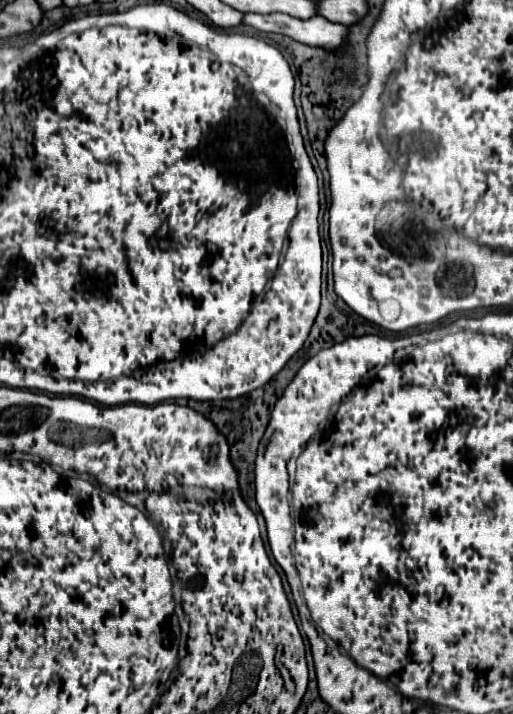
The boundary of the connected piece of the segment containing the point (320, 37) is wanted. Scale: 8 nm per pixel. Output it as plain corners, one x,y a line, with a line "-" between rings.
245,13
243,23
263,33
281,33
295,41
315,45
315,47
325,47
329,51
339,49
347,37
345,25
331,23
319,15
309,19
295,19
291,15
279,15
279,13
271,13
271,15

